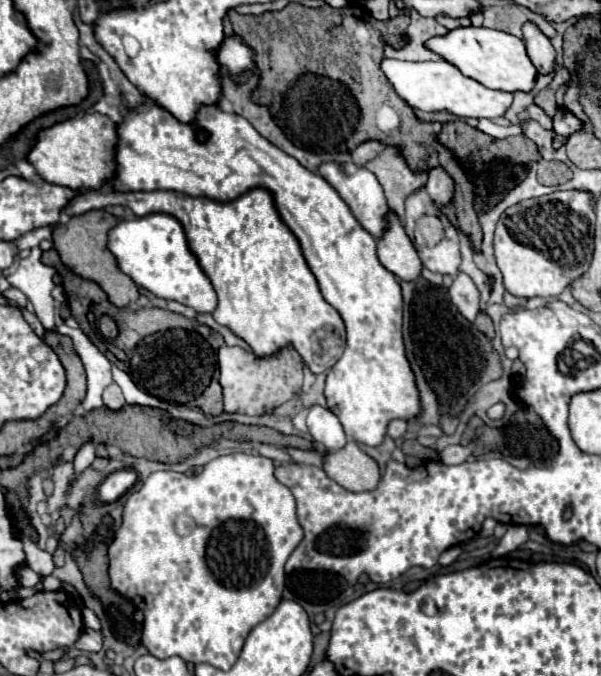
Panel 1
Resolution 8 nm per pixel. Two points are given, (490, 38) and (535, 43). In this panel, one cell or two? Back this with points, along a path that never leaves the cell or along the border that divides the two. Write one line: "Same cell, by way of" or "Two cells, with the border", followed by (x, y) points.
Two cells, with the border (523, 38), (524, 43), (526, 44), (528, 57), (530, 57), (532, 63), (534, 63), (534, 65), (536, 66), (536, 69), (538, 70), (539, 74)

